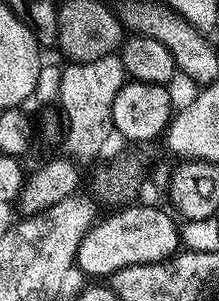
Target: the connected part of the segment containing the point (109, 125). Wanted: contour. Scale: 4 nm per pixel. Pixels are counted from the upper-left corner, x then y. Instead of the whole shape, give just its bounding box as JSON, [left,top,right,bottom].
[57,53,127,164]

